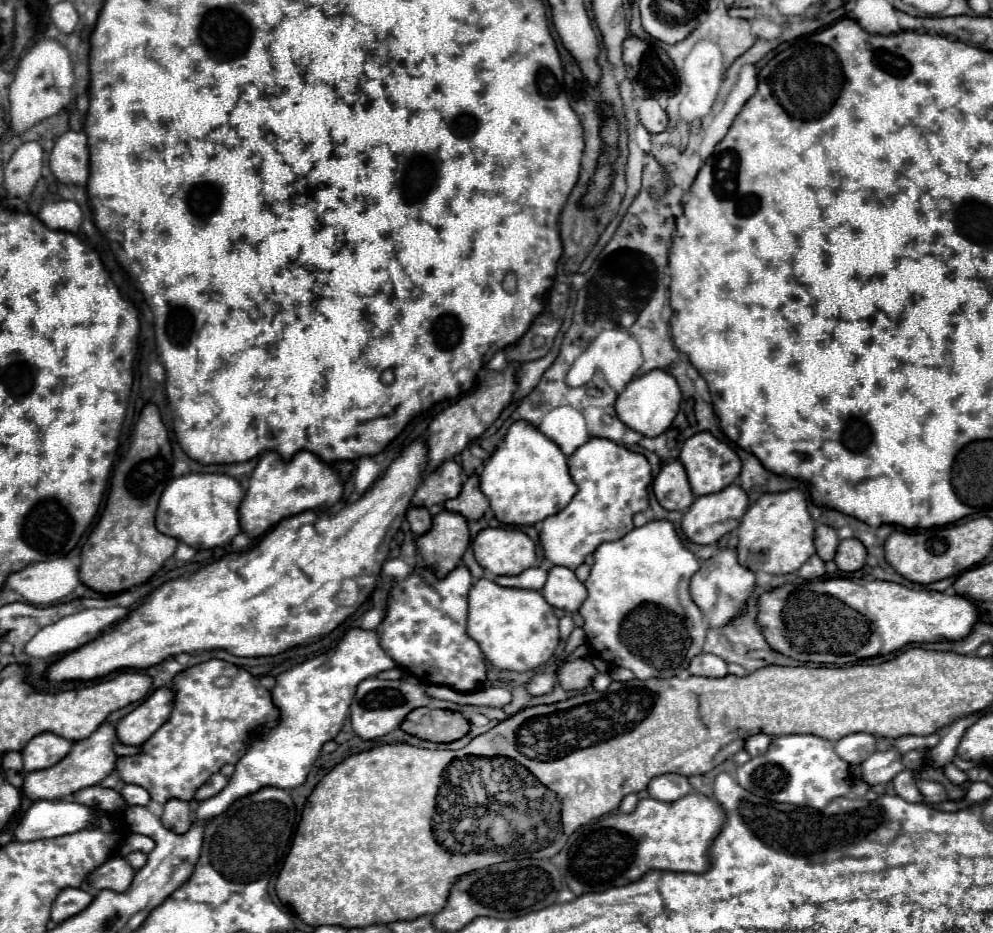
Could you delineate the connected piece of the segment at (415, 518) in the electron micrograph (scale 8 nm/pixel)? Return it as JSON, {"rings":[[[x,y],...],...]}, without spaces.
{"rings":[[[409,507],[407,509],[407,521],[409,521],[411,531],[415,535],[423,535],[425,531],[429,531],[433,517],[431,517],[429,509],[425,509],[425,507]]]}

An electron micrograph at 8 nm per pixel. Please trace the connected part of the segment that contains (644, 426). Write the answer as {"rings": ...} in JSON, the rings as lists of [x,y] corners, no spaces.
{"rings":[[[655,369],[655,371],[649,371],[647,375],[633,379],[629,383],[629,387],[625,387],[625,391],[617,397],[615,411],[617,411],[617,417],[629,429],[633,429],[645,437],[657,437],[657,435],[665,433],[669,429],[669,425],[673,423],[673,419],[679,411],[679,403],[681,403],[681,391],[679,391],[677,381],[669,373]]]}

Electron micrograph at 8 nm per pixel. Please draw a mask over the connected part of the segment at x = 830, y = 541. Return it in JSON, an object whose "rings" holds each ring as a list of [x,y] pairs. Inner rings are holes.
{"rings":[[[819,525],[815,529],[815,549],[817,549],[817,555],[827,563],[835,557],[835,551],[837,551],[837,533],[833,527],[827,527],[827,525]]]}

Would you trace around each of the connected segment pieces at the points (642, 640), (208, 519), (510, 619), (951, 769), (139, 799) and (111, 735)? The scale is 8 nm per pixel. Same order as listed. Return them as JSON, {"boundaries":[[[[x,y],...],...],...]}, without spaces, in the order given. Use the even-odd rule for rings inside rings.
{"boundaries":[[[[649,521],[617,543],[603,543],[595,551],[595,563],[589,579],[585,581],[587,599],[579,609],[579,615],[585,621],[583,631],[587,645],[601,655],[605,663],[631,669],[637,679],[667,679],[685,671],[691,659],[701,653],[707,633],[705,617],[689,597],[689,581],[697,569],[697,557],[683,547],[669,521]]],[[[183,475],[173,479],[161,499],[157,509],[157,529],[169,537],[177,537],[193,549],[213,549],[225,547],[235,535],[241,533],[239,527],[239,503],[243,499],[243,489],[237,479],[229,475]]],[[[479,579],[469,591],[469,621],[467,621],[467,635],[475,639],[485,655],[485,659],[497,671],[531,671],[545,661],[549,661],[559,645],[559,619],[553,613],[553,607],[543,599],[539,591],[525,591],[525,589],[507,589],[499,587],[491,579]]],[[[953,763],[947,764],[943,768],[943,772],[950,782],[955,785],[961,785],[968,780],[966,772],[959,770]]],[[[125,785],[121,789],[121,795],[125,797],[125,801],[129,805],[147,805],[151,801],[149,793],[143,787],[137,787],[137,785]]],[[[101,725],[91,737],[77,741],[73,745],[73,749],[69,751],[69,755],[65,759],[61,759],[61,763],[49,767],[49,769],[41,769],[41,771],[33,771],[25,775],[21,793],[29,799],[29,801],[59,801],[63,797],[75,795],[77,791],[85,789],[85,787],[93,787],[99,785],[109,773],[113,773],[115,769],[115,759],[117,755],[113,753],[113,743],[117,741],[115,737],[115,729],[113,725]]]]}

